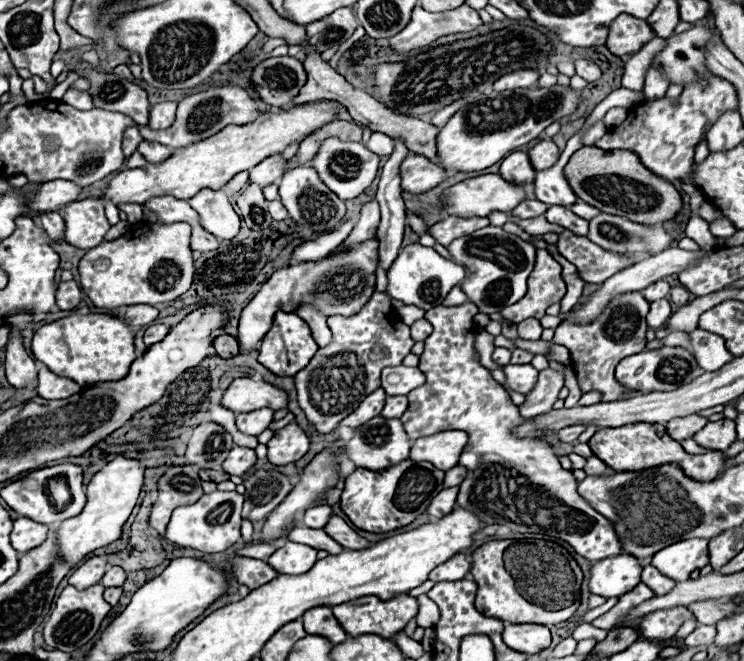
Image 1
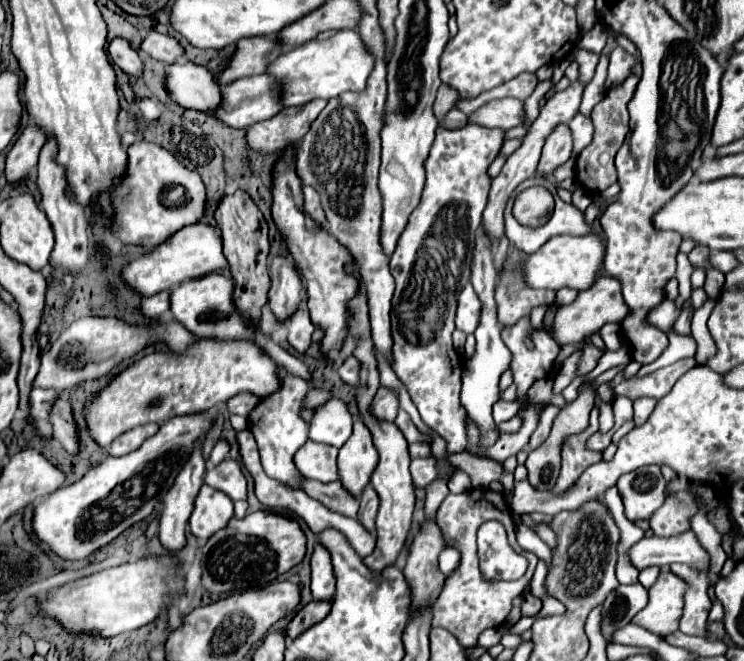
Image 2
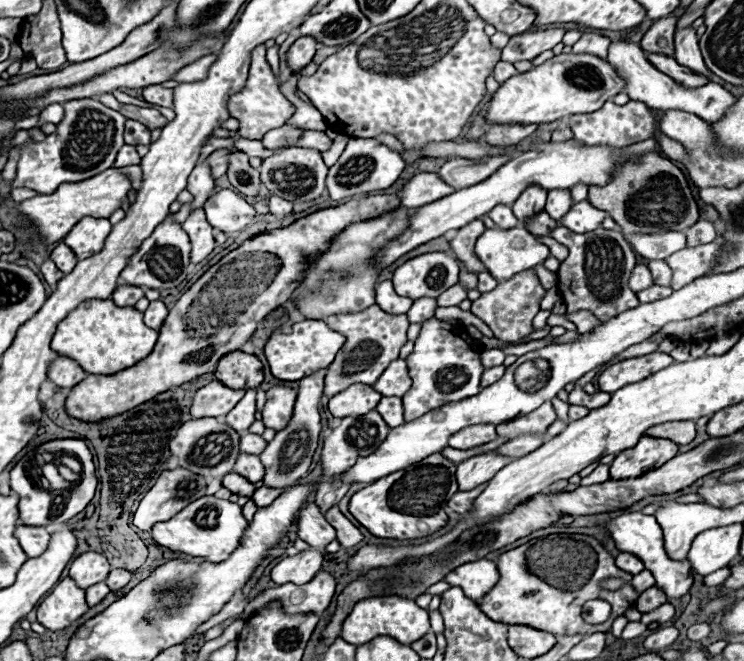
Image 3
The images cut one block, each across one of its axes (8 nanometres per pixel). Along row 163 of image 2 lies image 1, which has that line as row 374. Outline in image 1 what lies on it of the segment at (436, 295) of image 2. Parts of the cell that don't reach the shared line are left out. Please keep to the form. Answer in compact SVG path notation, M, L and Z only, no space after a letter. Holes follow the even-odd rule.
M470 302L462 306L436 306L426 312L426 320L432 324L430 338L424 340L424 352L420 356L420 370L426 374L426 384L408 394L410 404L406 414L400 418L406 422L406 432L412 440L438 434L444 430L464 430L468 434L468 444L464 446L460 466L466 468L466 480L460 484L458 506L476 514L482 524L500 524L508 526L512 532L536 532L552 538L560 538L568 542L576 554L588 558L590 562L598 562L606 556L616 556L620 550L620 542L614 534L612 524L598 514L582 496L576 492L576 478L570 470L564 470L558 462L554 448L540 438L518 438L512 434L518 426L526 422L520 416L518 406L512 404L508 392L492 378L490 370L484 368L478 360L476 352L476 326L472 322L478 308Z

